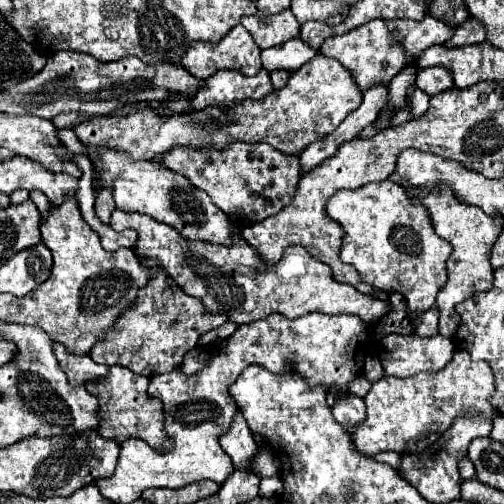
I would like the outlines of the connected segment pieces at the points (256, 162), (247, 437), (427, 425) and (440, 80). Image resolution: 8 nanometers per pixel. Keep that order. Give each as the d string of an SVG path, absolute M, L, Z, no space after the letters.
M238 141L220 151L214 147L172 147L160 157L160 163L188 177L196 189L208 193L212 203L232 217L238 227L250 227L284 209L292 201L300 181L299 155L284 155L268 143L250 145Z
M242 413L234 417L230 431L220 437L220 445L230 455L236 469L250 469L252 459L258 455L258 445L254 443Z
M458 349L452 361L438 373L418 373L408 379L384 377L374 382L364 398L368 415L356 429L354 443L366 455L380 451L396 451L400 455L420 453L434 445L456 417L478 413L478 417L494 419L496 411L490 405L494 391L490 365L486 361L474 361L468 351Z
M442 65L420 69L418 77L416 77L416 85L418 85L418 89L424 89L424 93L428 93L430 97L436 93L442 93L446 89L454 89L452 71L444 69Z

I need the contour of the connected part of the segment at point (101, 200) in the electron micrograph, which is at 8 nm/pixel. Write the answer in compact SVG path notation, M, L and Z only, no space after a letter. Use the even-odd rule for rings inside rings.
M102 189L96 197L96 215L100 217L102 223L108 223L114 209L116 209L116 203L112 201L112 189Z

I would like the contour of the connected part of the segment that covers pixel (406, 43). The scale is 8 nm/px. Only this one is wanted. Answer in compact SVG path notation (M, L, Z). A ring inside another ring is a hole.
M428 11L422 21L392 19L392 21L386 21L386 27L390 33L398 35L396 41L404 47L404 53L408 53L410 65L416 63L418 55L424 53L430 45L442 45L456 31L444 21L438 21L436 17L432 17Z

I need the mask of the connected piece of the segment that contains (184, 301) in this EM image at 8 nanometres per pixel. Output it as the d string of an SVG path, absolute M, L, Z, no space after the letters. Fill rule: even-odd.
M156 261L140 263L150 269L150 281L140 289L136 301L128 309L124 309L114 325L106 331L104 341L98 341L92 347L90 357L94 363L104 363L110 367L122 365L136 375L154 377L178 369L186 351L196 347L198 339L204 333L226 323L228 317L220 313L208 313L202 307L200 299L186 295L178 285L174 287L168 273L164 273L164 269L156 265Z

